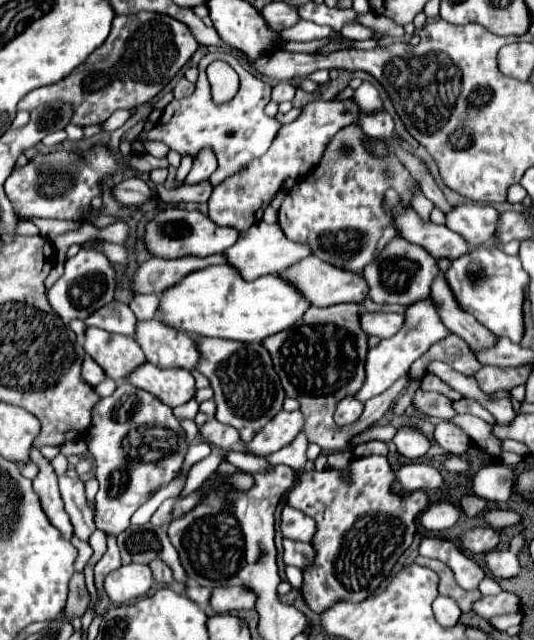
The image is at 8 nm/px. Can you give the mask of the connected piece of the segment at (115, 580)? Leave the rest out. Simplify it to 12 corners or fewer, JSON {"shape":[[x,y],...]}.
{"shape":[[121,565],[105,577],[113,603],[147,595],[149,565]]}

